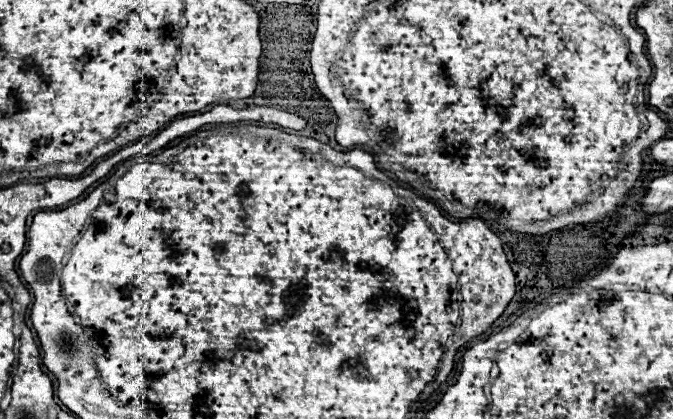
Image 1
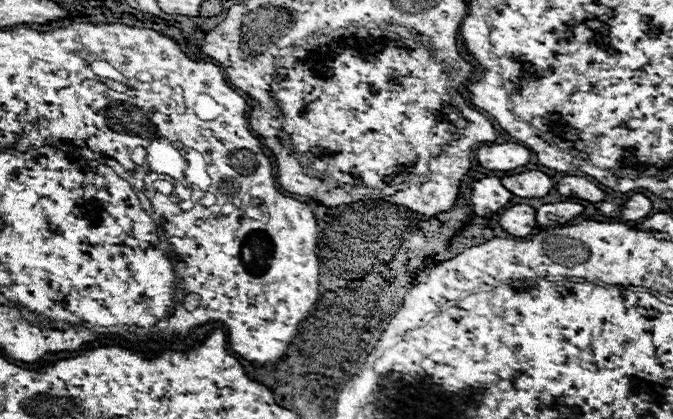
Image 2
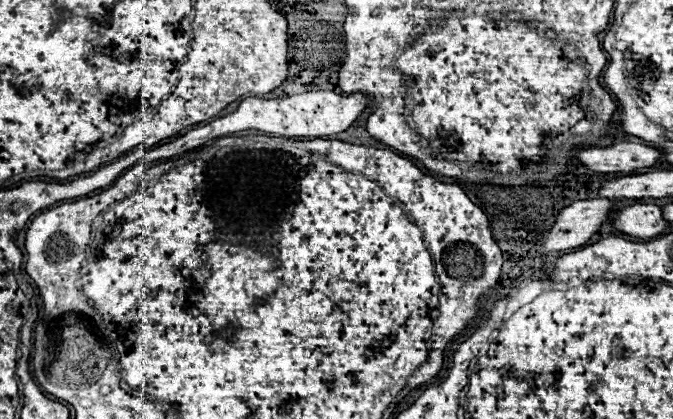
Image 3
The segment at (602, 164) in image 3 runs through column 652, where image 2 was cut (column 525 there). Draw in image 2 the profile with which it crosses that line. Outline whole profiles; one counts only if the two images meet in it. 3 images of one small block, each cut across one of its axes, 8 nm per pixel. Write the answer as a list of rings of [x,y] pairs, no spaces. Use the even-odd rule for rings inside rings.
[[[482,144],[474,148],[474,156],[480,162],[482,168],[486,170],[514,170],[518,166],[528,164],[530,160],[530,150],[520,146],[520,144]]]

